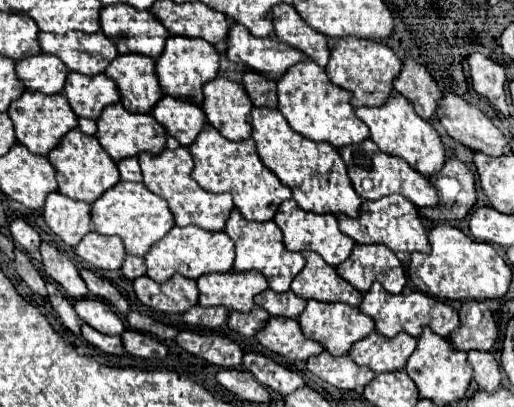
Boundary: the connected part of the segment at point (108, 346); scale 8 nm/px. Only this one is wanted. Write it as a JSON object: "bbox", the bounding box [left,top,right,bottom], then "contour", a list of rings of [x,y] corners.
{"bbox":[81,322,123,354],"contour":[[[81,322],[81,334],[83,334],[83,338],[85,338],[89,344],[97,346],[99,350],[103,350],[103,352],[107,352],[107,354],[123,354],[121,336],[101,334],[101,332],[97,332],[95,328],[87,326],[85,322]]]}

